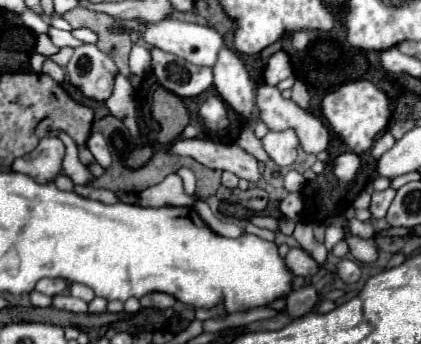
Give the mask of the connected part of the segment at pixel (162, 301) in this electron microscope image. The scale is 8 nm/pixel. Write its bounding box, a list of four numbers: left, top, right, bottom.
[140,292,174,310]

